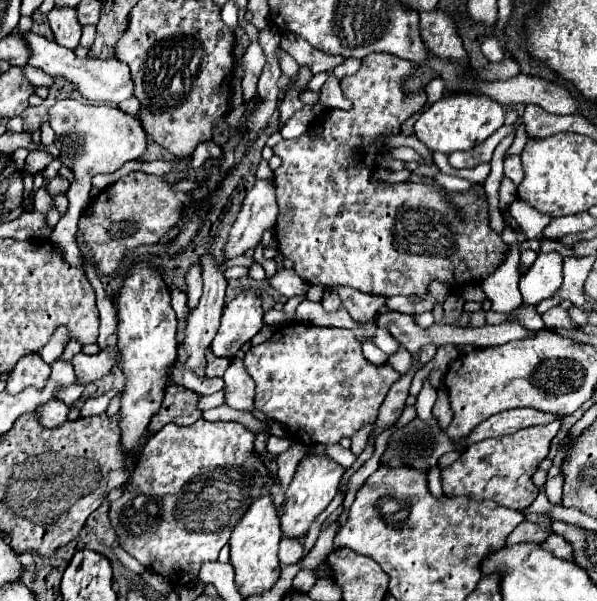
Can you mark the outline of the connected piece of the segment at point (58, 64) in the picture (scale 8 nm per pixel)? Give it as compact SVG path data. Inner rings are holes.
M28 32L28 34L22 34L26 44L30 46L32 50L32 56L30 56L30 66L36 66L40 70L44 70L48 76L52 78L64 78L68 82L72 82L76 86L76 90L88 98L88 100L94 100L94 102L122 102L124 98L130 98L134 94L134 82L132 82L132 76L130 76L130 70L128 70L128 64L116 60L116 58L110 58L110 60L100 60L100 58L76 58L76 54L64 46L58 46L54 40L48 40L48 38L42 38L34 32Z

